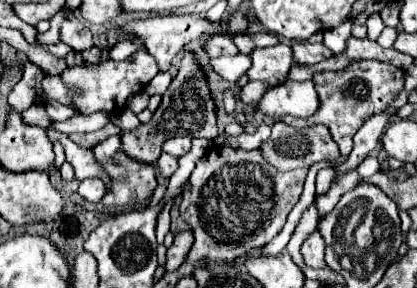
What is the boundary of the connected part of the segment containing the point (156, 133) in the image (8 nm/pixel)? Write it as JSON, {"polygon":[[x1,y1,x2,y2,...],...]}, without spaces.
{"polygon":[[187,51,181,59,179,65,179,73,173,77,171,85,167,87,161,105,157,107,157,111,153,113,153,119,145,125,141,125,135,131,123,133,121,135,121,143,123,143,123,151,129,157,135,157,137,161,149,161,155,163,161,155,161,145,165,139,173,137,173,135,183,135,183,131,191,137,205,137,205,139,215,139,217,137,217,109,215,109,215,101,211,97,209,85,207,85,207,75,205,69,201,67,201,63,197,61,195,53]]}

